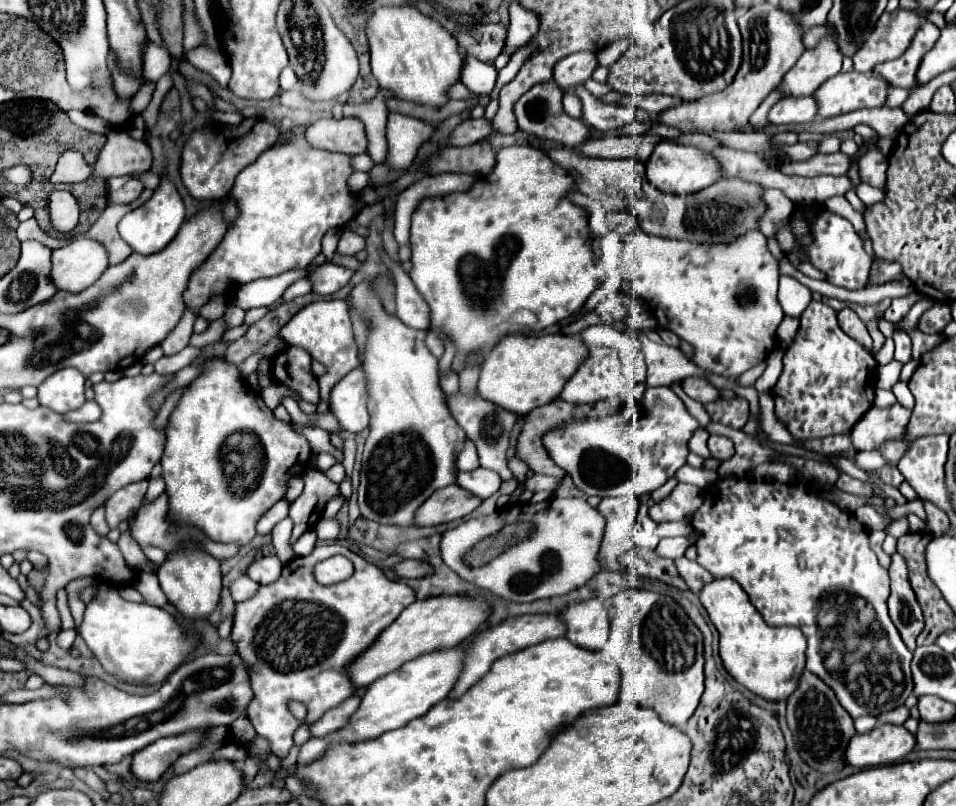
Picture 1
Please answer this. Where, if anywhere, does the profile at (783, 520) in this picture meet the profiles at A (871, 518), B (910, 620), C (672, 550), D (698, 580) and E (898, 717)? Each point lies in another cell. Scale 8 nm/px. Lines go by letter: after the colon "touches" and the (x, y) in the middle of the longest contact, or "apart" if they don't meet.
A: touches (861, 522)
B: touches (890, 616)
C: touches (698, 535)
D: touches (705, 568)
E: touches (890, 710)

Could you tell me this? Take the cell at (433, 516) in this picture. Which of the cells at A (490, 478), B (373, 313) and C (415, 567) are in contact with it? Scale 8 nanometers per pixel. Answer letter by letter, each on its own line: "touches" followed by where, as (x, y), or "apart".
A: touches (469, 491)
B: touches (426, 500)
C: apart

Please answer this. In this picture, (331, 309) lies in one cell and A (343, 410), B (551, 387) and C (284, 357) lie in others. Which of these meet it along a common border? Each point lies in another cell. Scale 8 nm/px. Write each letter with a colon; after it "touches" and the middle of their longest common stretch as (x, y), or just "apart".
A: touches (352, 369)
B: apart
C: touches (302, 347)

